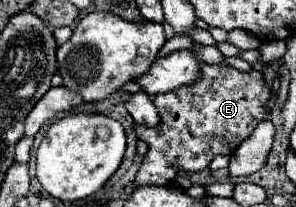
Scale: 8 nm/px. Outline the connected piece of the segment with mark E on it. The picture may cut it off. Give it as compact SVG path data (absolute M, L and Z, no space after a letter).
M202 64L202 74L204 76L194 84L154 96L162 124L156 128L136 126L138 138L150 146L136 174L136 186L164 186L175 179L178 170L198 172L206 168L214 156L230 156L238 144L252 134L256 124L267 119L269 111L264 112L264 102L270 98L270 90L260 72L252 70L246 74L228 66Z

